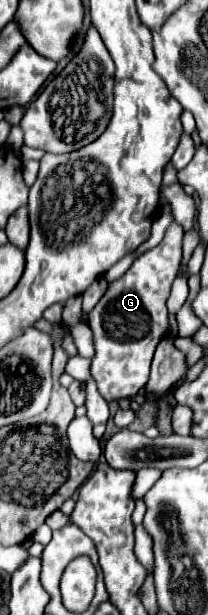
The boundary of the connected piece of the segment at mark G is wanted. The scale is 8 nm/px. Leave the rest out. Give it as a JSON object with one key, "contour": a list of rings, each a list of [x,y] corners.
{"contour":[[[172,223],[166,229],[164,241],[136,257],[130,269],[110,283],[104,297],[88,313],[88,325],[94,333],[90,375],[106,401],[134,397],[148,381],[154,349],[168,333],[166,299],[182,259],[182,235],[182,227]]]}

